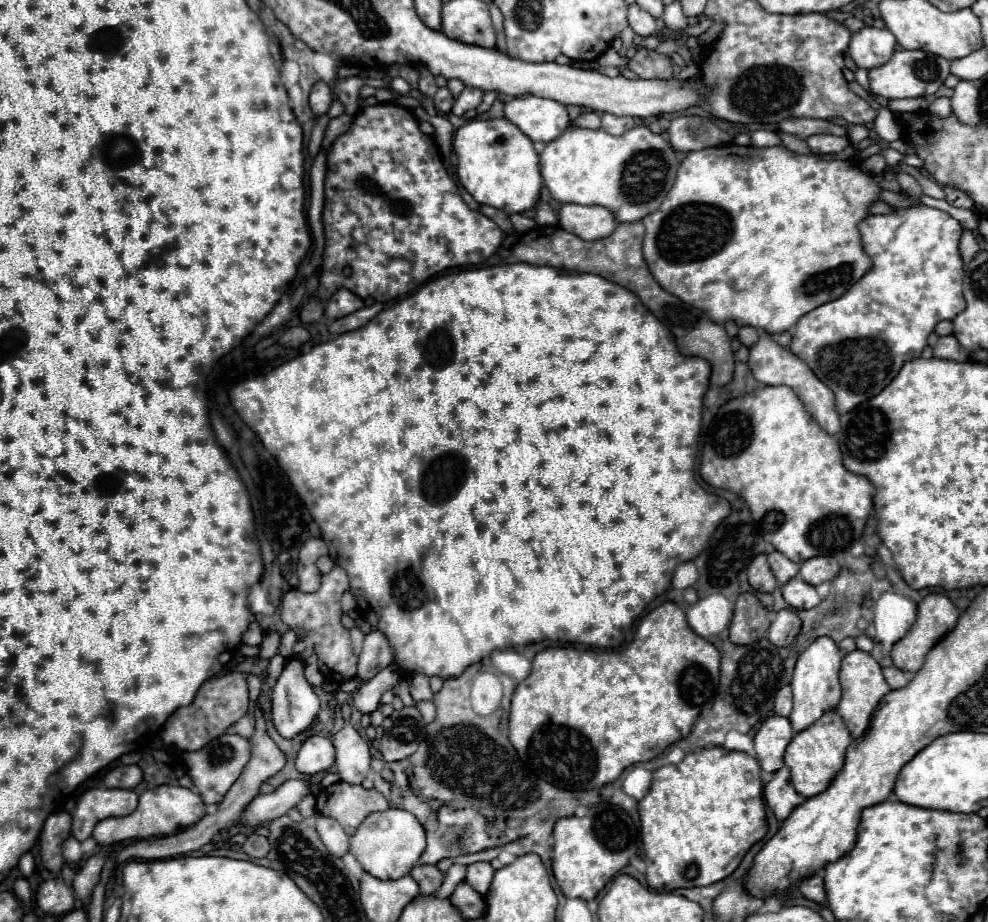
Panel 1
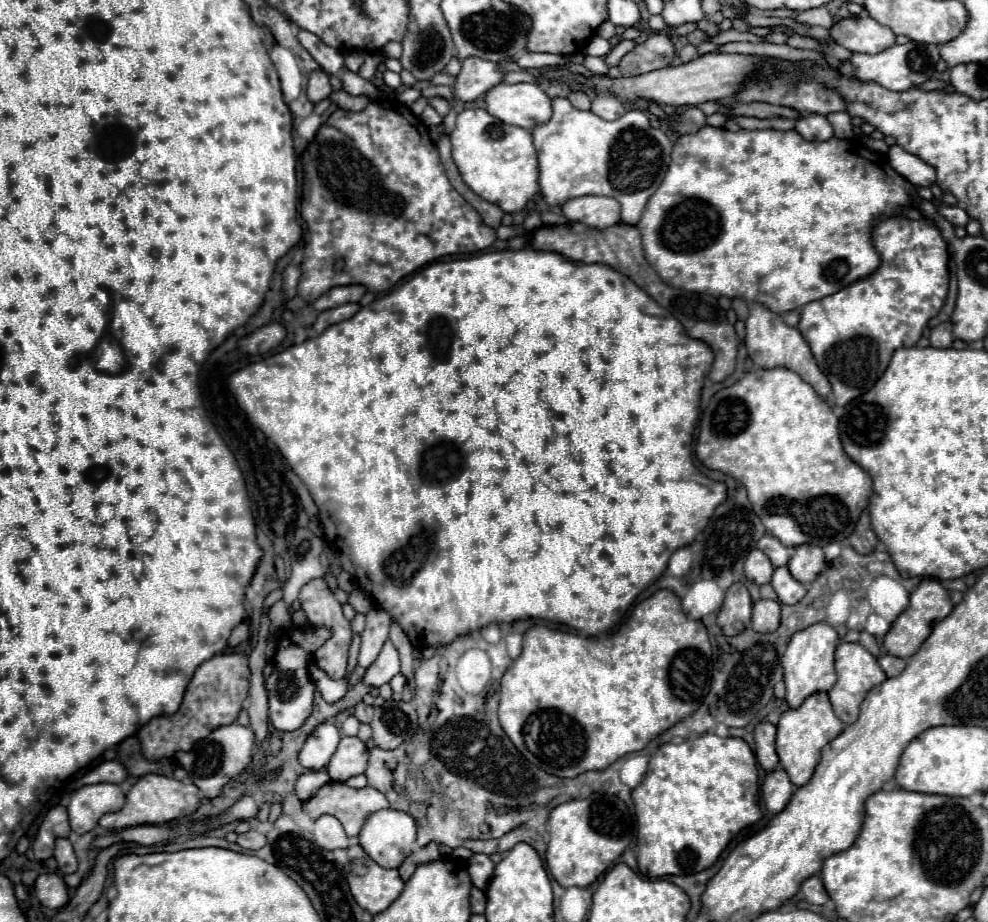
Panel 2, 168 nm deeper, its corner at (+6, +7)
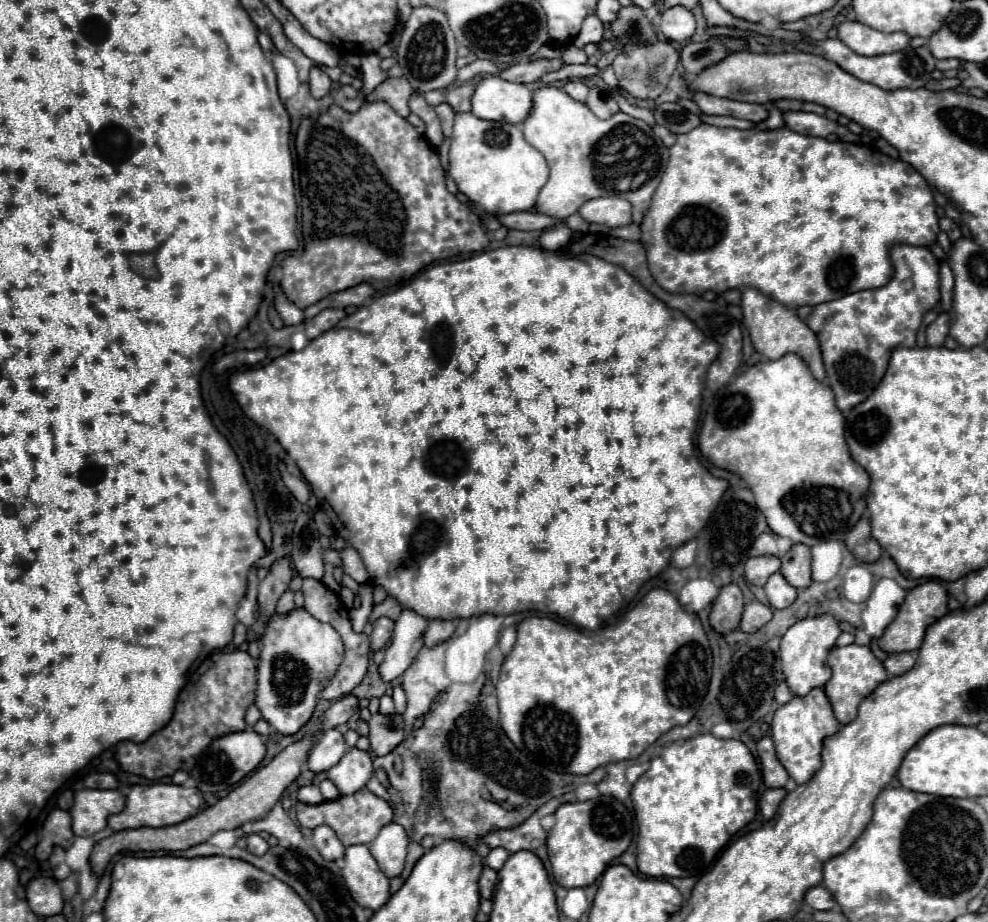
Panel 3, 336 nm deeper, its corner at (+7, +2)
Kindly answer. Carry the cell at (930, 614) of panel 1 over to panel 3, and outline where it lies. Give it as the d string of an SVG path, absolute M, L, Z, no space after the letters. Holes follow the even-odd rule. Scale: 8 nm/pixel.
M928 580L924 584L918 584L914 586L912 590L908 590L906 594L906 600L902 602L900 610L898 610L898 616L894 618L894 622L890 622L890 626L884 630L882 638L878 640L878 646L892 654L892 652L912 652L912 650L918 650L922 640L924 640L924 632L930 624L934 624L936 620L940 620L942 616L948 614L948 594L946 594L946 588L942 588L940 582L936 580ZM926 586L926 588L922 588ZM930 586L936 586L936 588L930 588Z

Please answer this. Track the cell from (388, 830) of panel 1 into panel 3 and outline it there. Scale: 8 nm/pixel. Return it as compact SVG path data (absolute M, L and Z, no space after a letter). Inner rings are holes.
M388 824L380 830L380 834L368 844L370 854L378 862L380 870L394 878L404 870L406 848L408 848L408 834L400 824Z

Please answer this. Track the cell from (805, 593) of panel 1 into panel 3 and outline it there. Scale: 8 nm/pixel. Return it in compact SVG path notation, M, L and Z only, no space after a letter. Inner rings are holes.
M776 572L768 578L764 592L766 592L772 608L788 608L796 600L796 588L792 588L780 572Z

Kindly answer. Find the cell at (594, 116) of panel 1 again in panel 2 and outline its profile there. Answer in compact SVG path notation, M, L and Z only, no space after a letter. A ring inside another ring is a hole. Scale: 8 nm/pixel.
M573 91L569 95L569 101L571 101L571 105L575 105L575 109L583 109L583 111L589 111L591 109L591 99L583 91Z

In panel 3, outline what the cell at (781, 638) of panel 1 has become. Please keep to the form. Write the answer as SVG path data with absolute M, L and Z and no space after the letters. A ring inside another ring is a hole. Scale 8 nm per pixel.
M750 602L744 606L744 614L740 620L740 630L742 632L756 632L764 624L772 620L772 608L762 604L762 602Z

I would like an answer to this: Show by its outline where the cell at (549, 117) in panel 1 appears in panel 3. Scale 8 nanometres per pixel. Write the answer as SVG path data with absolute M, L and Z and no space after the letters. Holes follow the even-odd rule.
M484 76L472 92L472 114L482 120L520 124L530 108L532 92L500 76Z

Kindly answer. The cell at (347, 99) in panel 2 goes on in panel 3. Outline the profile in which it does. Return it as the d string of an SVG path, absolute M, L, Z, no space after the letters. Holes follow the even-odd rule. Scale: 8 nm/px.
M386 78L370 96L366 96L366 100L374 102L374 100L386 100L398 114L402 114L402 118L406 118L410 114L408 110L408 98L414 92L414 88L410 86L410 82L406 82L406 78Z

